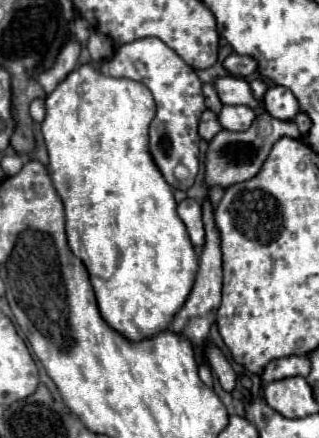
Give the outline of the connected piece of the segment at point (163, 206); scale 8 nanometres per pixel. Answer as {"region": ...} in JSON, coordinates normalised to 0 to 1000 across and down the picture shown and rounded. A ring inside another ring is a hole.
{"region":[[[266,144],[248,148],[241,158],[229,158],[147,221],[141,221],[141,272],[129,281],[129,304],[135,304],[135,322],[154,349],[154,395],[160,395],[160,413],[166,427],[179,436],[179,445],[191,450],[197,468],[204,468],[204,500],[210,500],[210,550],[216,564],[229,573],[235,587],[248,587],[285,632],[285,651],[298,660],[304,674],[304,692],[310,692],[310,710],[323,719],[323,728],[361,751],[373,756],[386,769],[436,779],[455,769],[473,769],[511,751],[530,747],[542,719],[561,710],[561,701],[580,692],[605,642],[611,642],[611,623],[624,610],[624,591],[611,578],[611,564],[580,527],[580,514],[567,509],[561,491],[555,491],[555,463],[542,450],[542,436],[530,427],[530,418],[517,418],[517,404],[505,400],[505,390],[492,390],[492,377],[480,372],[480,358],[467,354],[467,281],[480,276],[480,253],[492,253],[480,244],[480,217],[473,208],[455,208],[448,189],[417,189],[404,180],[361,180],[361,176],[335,176],[317,171],[317,162],[304,162],[298,148]]]}

